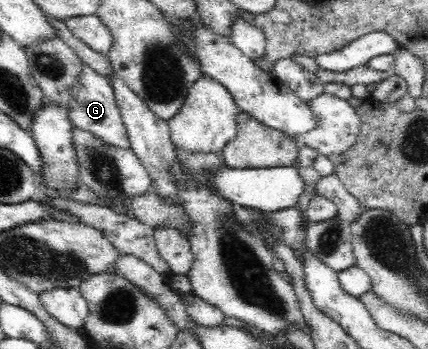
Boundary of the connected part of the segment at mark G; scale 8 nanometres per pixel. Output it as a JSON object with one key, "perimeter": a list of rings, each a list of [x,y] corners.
{"perimeter":[[[83,64],[81,81],[73,87],[73,100],[75,101],[71,103],[68,117],[74,128],[89,131],[89,134],[107,146],[121,149],[131,148],[129,133],[123,124],[123,116],[117,106],[112,86],[102,75],[97,74],[85,64]]]}

